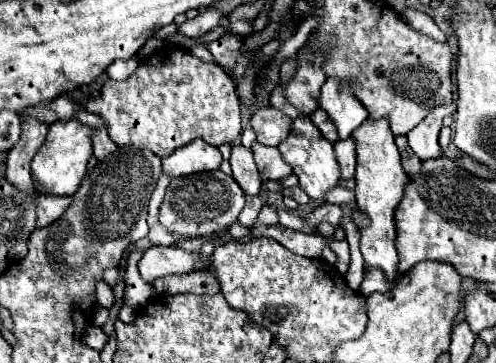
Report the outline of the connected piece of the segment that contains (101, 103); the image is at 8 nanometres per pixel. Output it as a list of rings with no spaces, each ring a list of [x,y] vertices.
[[[179,46],[143,60],[129,80],[107,80],[101,94],[87,102],[87,110],[107,120],[109,136],[117,146],[149,150],[159,158],[195,138],[221,146],[231,144],[241,134],[239,98],[233,80],[221,66],[205,64]]]

